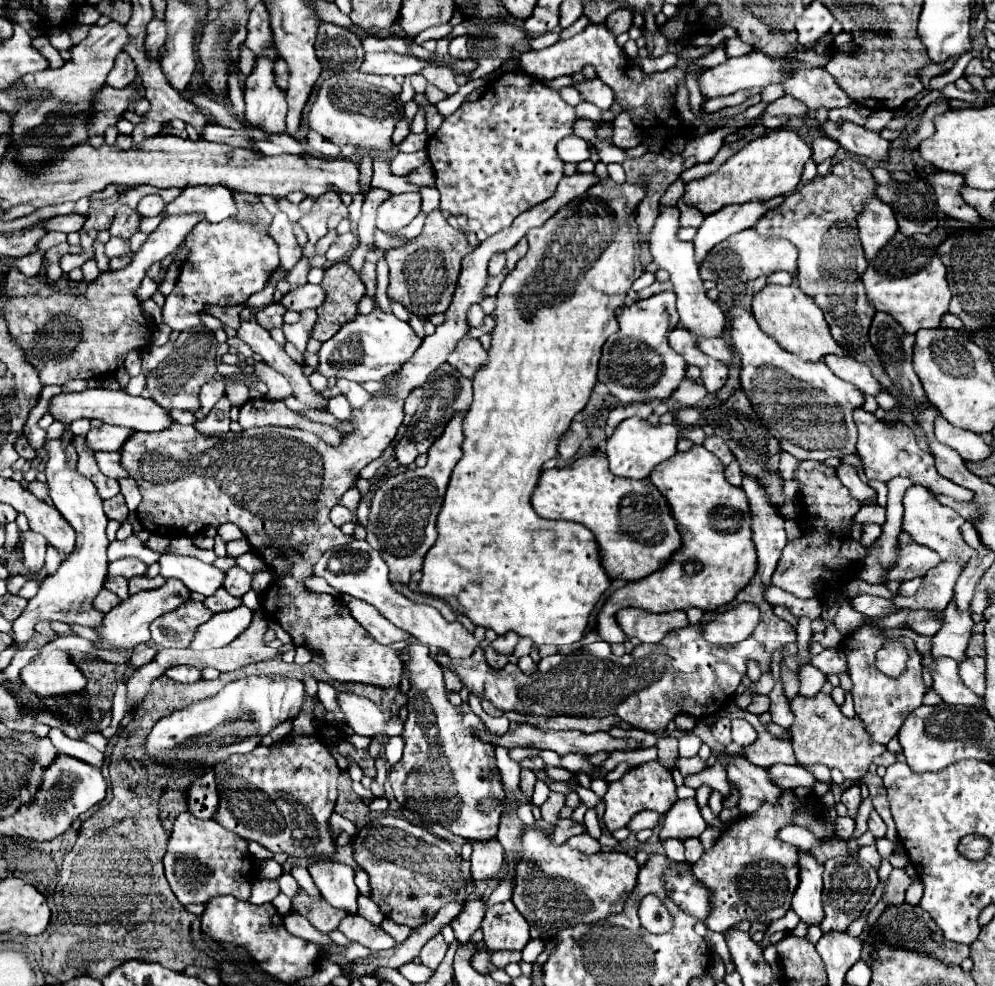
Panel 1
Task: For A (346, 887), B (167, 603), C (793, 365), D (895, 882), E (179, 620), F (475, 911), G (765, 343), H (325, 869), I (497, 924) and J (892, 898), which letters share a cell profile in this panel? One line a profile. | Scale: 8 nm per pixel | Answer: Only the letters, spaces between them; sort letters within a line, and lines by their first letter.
A H
B
C G
D J
E
F
I

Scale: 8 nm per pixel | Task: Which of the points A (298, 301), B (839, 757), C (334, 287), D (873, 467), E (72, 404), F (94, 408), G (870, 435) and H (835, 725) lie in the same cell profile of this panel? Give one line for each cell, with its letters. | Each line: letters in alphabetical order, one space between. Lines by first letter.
A
B H
C
D G
E F

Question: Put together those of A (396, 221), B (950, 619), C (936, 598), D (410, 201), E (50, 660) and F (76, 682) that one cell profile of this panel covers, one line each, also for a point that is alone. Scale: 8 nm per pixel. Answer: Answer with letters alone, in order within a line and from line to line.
A D
B
C
E F

